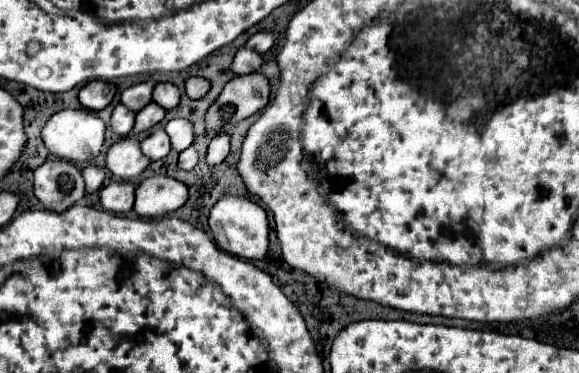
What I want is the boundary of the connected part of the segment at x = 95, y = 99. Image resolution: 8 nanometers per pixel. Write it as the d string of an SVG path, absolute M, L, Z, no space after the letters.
M90 81L86 83L80 93L78 93L78 99L82 103L82 107L86 109L92 109L92 111L100 111L104 109L112 97L116 93L116 85L114 83L106 83L106 81Z

